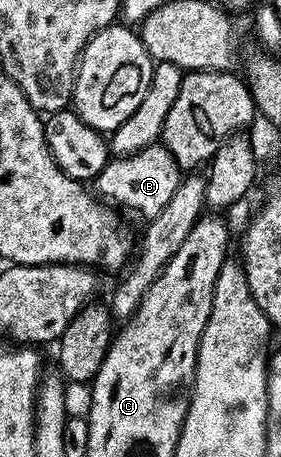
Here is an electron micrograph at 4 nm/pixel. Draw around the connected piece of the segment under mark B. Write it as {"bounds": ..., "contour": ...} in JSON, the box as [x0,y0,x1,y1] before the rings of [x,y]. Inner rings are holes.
{"bounds":[92,144,180,218],"contour":[[[150,144],[136,155],[119,159],[117,163],[118,168],[108,166],[92,181],[93,191],[103,201],[114,206],[123,204],[128,211],[135,212],[138,216],[146,216],[145,218],[160,214],[160,210],[164,210],[164,206],[172,202],[172,194],[176,194],[180,183],[180,169],[165,144]]]}

